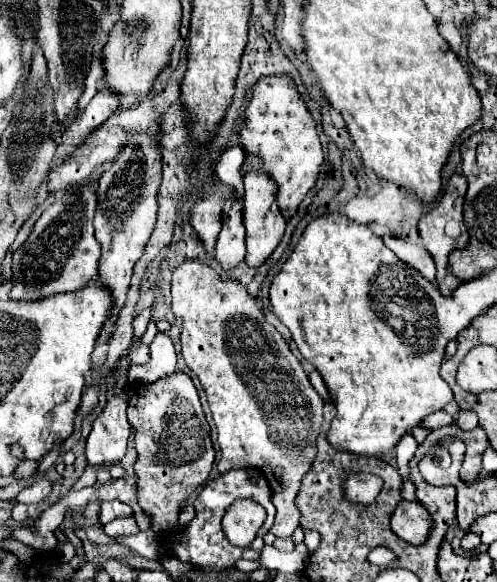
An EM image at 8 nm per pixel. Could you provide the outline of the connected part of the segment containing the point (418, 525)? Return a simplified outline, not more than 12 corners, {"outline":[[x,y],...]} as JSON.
{"outline":[[399,501],[391,529],[401,539],[425,543],[431,529],[427,509]]}

